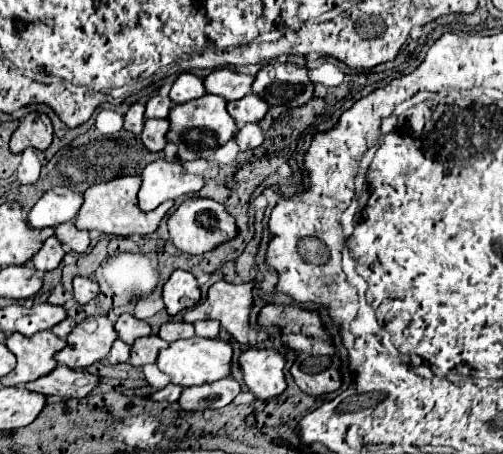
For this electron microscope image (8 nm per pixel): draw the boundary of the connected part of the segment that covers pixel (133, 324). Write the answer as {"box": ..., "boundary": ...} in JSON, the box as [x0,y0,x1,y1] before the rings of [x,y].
{"box":[115,314,151,344],"boundary":[[[121,314],[119,320],[115,322],[115,330],[119,332],[119,338],[125,342],[125,344],[133,344],[137,338],[141,336],[149,336],[151,334],[151,326],[143,320],[137,320],[135,316],[131,314]]]}

